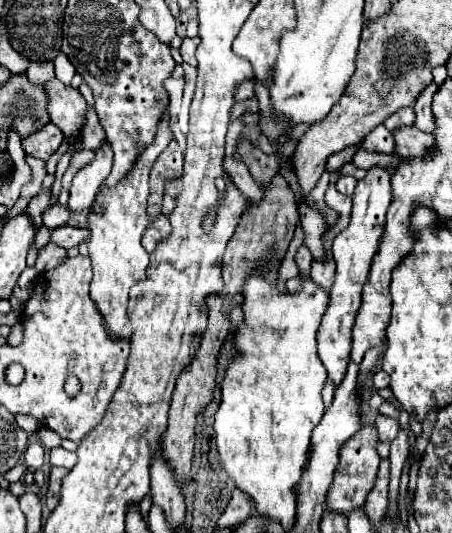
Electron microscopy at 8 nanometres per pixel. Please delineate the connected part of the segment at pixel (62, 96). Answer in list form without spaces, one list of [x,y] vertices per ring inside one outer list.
[[[57,78],[49,80],[45,84],[47,94],[47,112],[51,122],[61,128],[67,142],[75,142],[79,130],[83,128],[83,116],[85,116],[85,98],[81,92],[69,84],[59,82]]]

